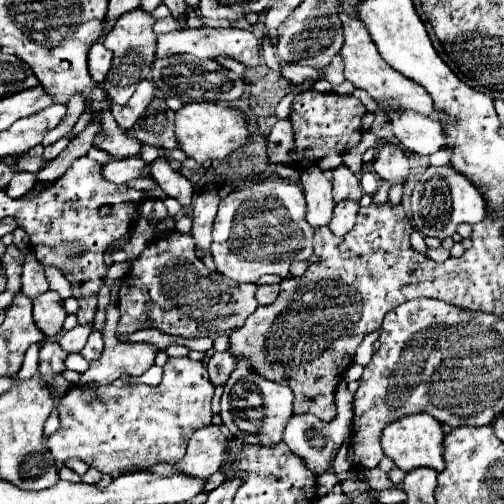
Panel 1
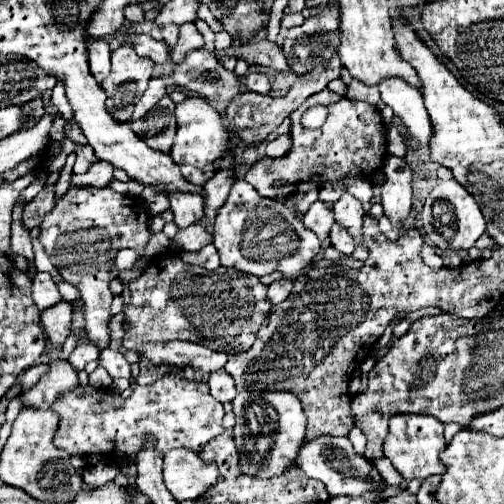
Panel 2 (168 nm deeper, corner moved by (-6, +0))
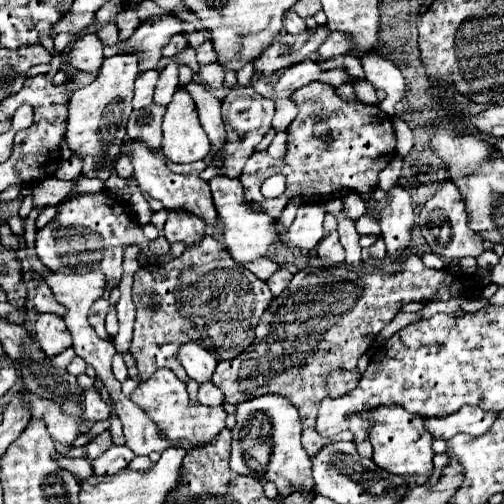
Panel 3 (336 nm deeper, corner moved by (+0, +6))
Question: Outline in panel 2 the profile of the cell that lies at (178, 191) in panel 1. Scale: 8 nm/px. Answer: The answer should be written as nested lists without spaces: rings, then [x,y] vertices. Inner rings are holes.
[[[174,191],[174,195],[170,195],[170,209],[174,211],[174,221],[180,229],[186,229],[204,215],[202,197],[198,193]]]

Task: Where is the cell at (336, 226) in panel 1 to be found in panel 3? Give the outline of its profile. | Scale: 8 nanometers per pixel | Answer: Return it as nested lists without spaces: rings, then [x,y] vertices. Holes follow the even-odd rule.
[[[332,231],[328,237],[324,237],[320,241],[320,245],[316,247],[316,253],[320,259],[326,259],[330,265],[342,265],[344,263],[344,249],[338,241],[336,231]]]

